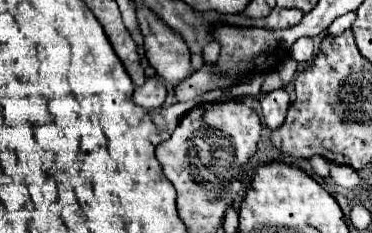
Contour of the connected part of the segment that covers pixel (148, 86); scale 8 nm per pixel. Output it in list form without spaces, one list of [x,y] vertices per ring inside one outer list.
[[[150,77],[142,87],[136,87],[134,91],[134,103],[144,109],[156,109],[162,107],[166,99],[166,87],[160,77]]]

